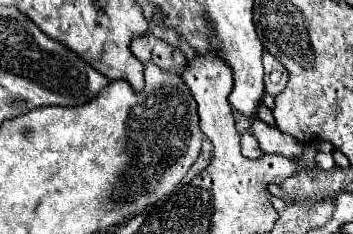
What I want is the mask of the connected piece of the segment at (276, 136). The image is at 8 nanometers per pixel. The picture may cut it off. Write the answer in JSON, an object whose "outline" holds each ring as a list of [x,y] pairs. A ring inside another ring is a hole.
{"outline":[[[254,120],[250,132],[256,136],[266,154],[282,154],[288,158],[298,158],[302,154],[302,144],[296,138],[282,134],[278,128],[268,126],[262,120]]]}

